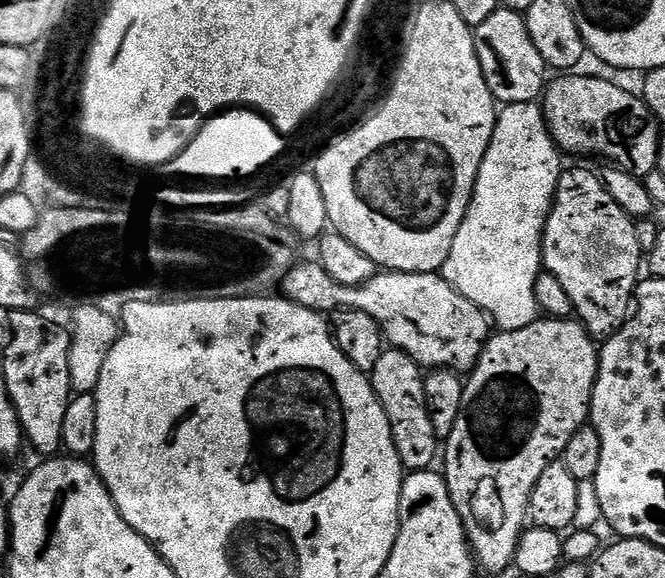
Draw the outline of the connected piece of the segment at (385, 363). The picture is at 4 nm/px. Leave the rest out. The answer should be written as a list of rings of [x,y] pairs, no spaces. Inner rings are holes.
[[[389,347],[378,358],[378,366],[370,374],[372,389],[390,422],[394,446],[398,450],[400,465],[408,472],[431,469],[438,460],[438,441],[434,425],[430,423],[430,410],[426,410],[425,373],[410,354]]]

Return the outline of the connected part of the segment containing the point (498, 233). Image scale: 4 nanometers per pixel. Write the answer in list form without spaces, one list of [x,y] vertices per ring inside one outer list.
[[[518,102],[505,104],[499,109],[486,158],[482,158],[482,166],[478,170],[472,201],[466,210],[466,218],[462,218],[462,226],[458,226],[458,234],[454,234],[454,246],[450,246],[442,275],[450,286],[454,286],[454,290],[481,308],[501,332],[522,330],[541,315],[534,286],[542,271],[544,227],[560,181],[560,159],[562,153],[552,140],[543,107],[539,103]]]

